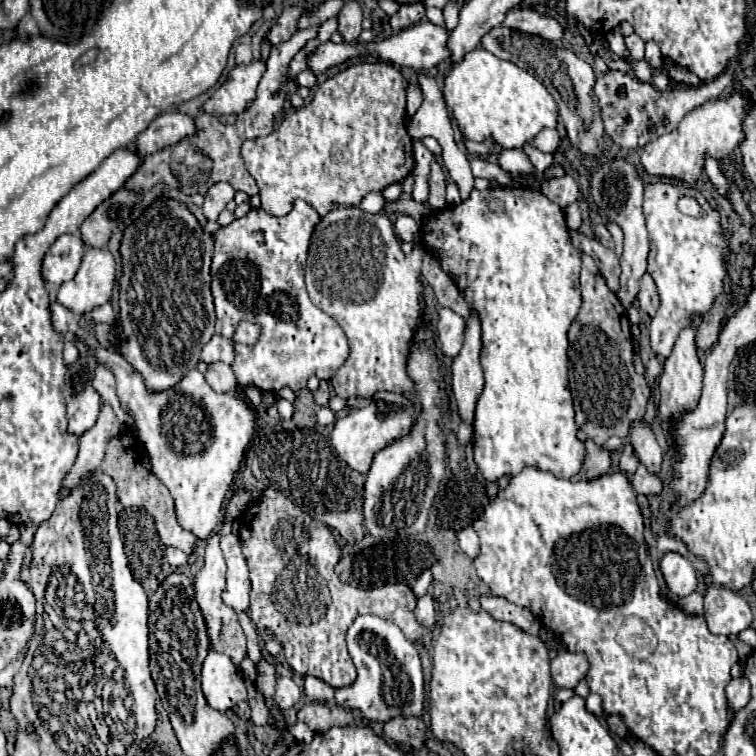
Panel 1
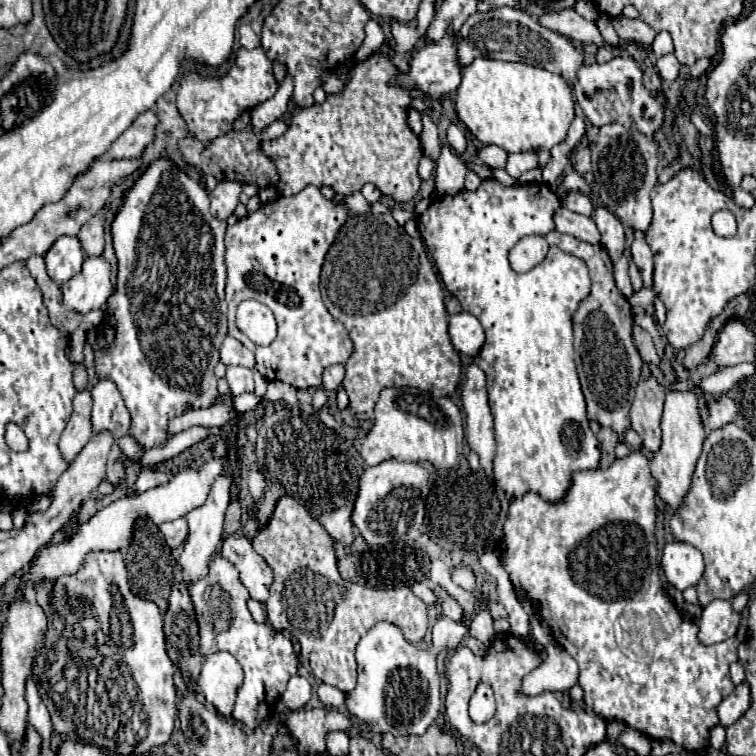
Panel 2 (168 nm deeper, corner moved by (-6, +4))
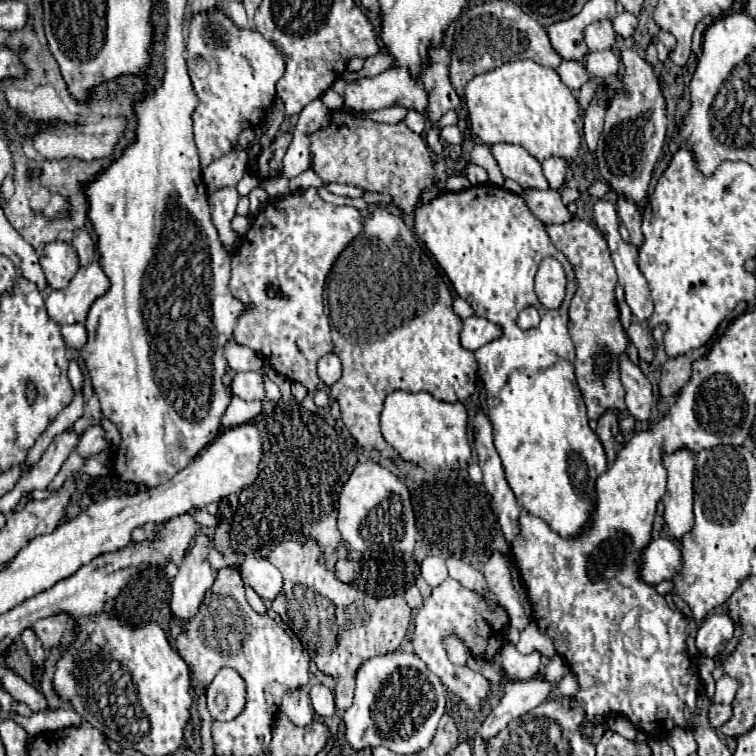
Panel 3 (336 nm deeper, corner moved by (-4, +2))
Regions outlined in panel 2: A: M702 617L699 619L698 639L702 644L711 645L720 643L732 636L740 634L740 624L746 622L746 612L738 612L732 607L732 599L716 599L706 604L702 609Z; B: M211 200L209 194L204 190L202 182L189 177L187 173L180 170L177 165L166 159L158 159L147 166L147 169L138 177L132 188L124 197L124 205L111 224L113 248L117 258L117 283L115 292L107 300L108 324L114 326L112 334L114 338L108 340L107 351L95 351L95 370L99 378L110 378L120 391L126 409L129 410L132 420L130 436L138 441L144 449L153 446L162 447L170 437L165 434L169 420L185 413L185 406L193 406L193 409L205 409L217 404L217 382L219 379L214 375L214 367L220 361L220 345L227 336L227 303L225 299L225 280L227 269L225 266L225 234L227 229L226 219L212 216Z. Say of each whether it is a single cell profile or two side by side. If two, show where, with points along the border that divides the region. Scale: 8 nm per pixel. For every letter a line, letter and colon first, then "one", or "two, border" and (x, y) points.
A: one
B: one

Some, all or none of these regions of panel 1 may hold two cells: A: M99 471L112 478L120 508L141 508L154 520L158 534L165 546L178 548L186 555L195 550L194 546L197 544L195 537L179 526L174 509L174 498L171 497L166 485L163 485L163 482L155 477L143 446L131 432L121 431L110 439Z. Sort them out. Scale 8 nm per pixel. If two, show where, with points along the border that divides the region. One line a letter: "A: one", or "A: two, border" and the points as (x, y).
A: one

